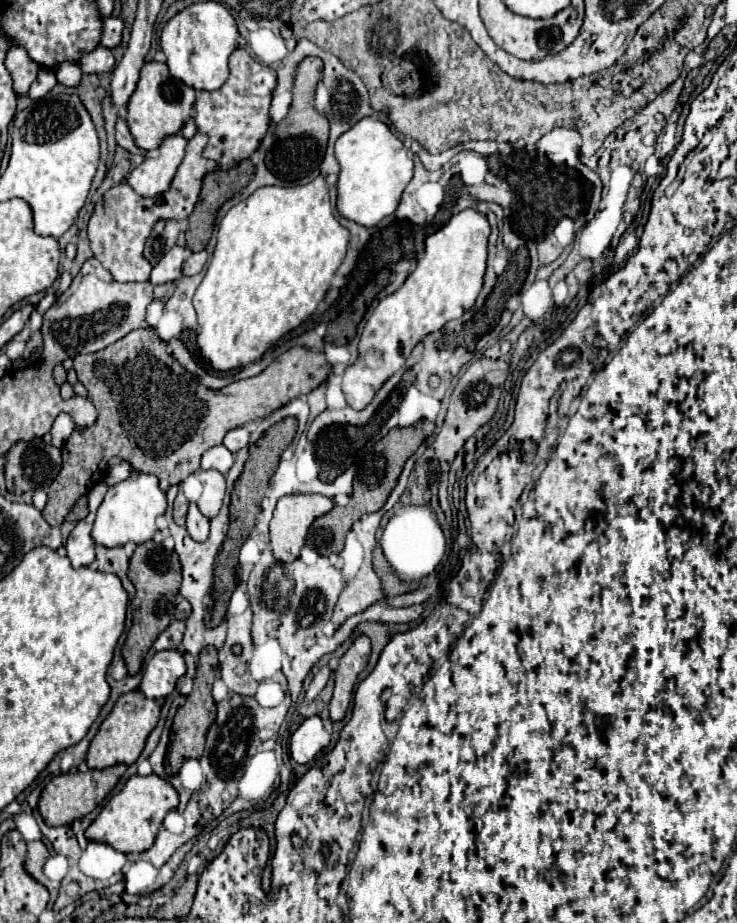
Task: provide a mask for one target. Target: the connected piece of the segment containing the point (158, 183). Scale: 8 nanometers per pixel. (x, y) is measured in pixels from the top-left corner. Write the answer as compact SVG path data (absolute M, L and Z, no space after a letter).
M180 132L166 136L166 140L130 172L128 184L140 196L158 196L166 192L176 174L176 168L184 158L184 148L186 138Z

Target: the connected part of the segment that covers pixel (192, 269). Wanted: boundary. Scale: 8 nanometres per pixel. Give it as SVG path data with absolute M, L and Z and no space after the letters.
M206 250L192 252L192 254L186 258L186 264L184 264L184 276L198 274L198 272L204 268L206 260L208 260L208 254L206 254Z

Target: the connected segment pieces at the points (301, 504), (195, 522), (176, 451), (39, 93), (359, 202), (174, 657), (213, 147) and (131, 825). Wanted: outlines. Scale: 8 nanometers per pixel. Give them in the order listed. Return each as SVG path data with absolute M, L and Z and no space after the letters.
M292 494L292 496L282 496L274 508L274 516L270 520L270 546L272 554L280 562L294 562L300 554L300 548L304 546L304 538L308 534L310 524L326 514L332 508L332 500L326 496L318 494Z
M190 502L190 506L188 506L186 530L188 530L188 534L190 534L194 540L198 540L198 542L202 542L202 540L208 538L210 520L208 520L206 516L202 516L202 512L200 512L198 506L196 506L196 502Z
M138 328L128 336L124 336L122 340L94 354L82 354L74 358L74 370L78 374L78 382L84 384L84 388L88 390L88 398L98 408L98 420L92 428L74 430L74 434L64 444L62 472L58 472L58 476L50 484L48 504L42 510L42 516L50 526L60 526L70 508L74 506L74 502L80 496L88 494L94 484L104 482L108 472L108 462L114 456L126 458L138 472L156 474L160 478L162 490L166 490L168 486L178 484L184 478L188 478L192 472L196 472L200 468L200 456L208 448L222 444L222 438L228 430L244 426L246 422L256 420L260 416L268 416L286 402L290 402L292 398L308 394L326 380L330 370L330 364L326 362L322 352L310 352L308 348L294 346L282 356L278 356L260 374L246 380L236 380L220 390L210 390L200 382L198 376L194 376L186 368L182 374L182 364L172 354L166 352L166 346L168 344L158 338L154 328Z
M40 68L38 78L36 78L36 82L32 84L32 88L30 88L30 98L34 98L34 100L44 98L54 86L56 86L56 76L54 76L54 72L48 70L48 68Z
M362 118L336 142L340 162L338 212L362 226L376 226L382 218L396 212L402 192L414 174L414 162L402 140L382 120Z
M162 650L156 652L144 668L140 690L146 698L166 698L180 676L184 676L186 664L178 650Z
M238 46L230 54L230 76L226 84L214 92L196 92L194 122L198 132L208 136L208 144L202 156L216 160L216 166L222 170L234 168L240 160L250 158L250 154L260 146L272 128L270 104L274 88L276 72L270 66L256 62L246 48Z
M156 774L150 776L132 776L124 784L124 788L112 796L102 812L94 818L94 822L86 830L86 838L94 842L104 842L118 852L144 852L154 844L158 828L162 826L164 816L178 806L178 792L170 782L162 780Z

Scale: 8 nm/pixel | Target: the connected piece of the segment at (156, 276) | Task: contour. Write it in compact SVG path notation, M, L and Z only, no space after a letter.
M174 246L166 256L152 268L150 272L150 282L152 284L166 284L174 282L182 276L182 264L186 258L186 250L180 246Z

